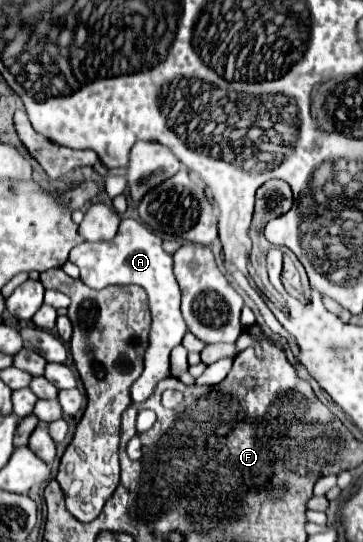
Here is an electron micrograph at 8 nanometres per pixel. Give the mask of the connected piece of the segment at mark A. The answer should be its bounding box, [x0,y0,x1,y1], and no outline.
[70,219,188,401]

